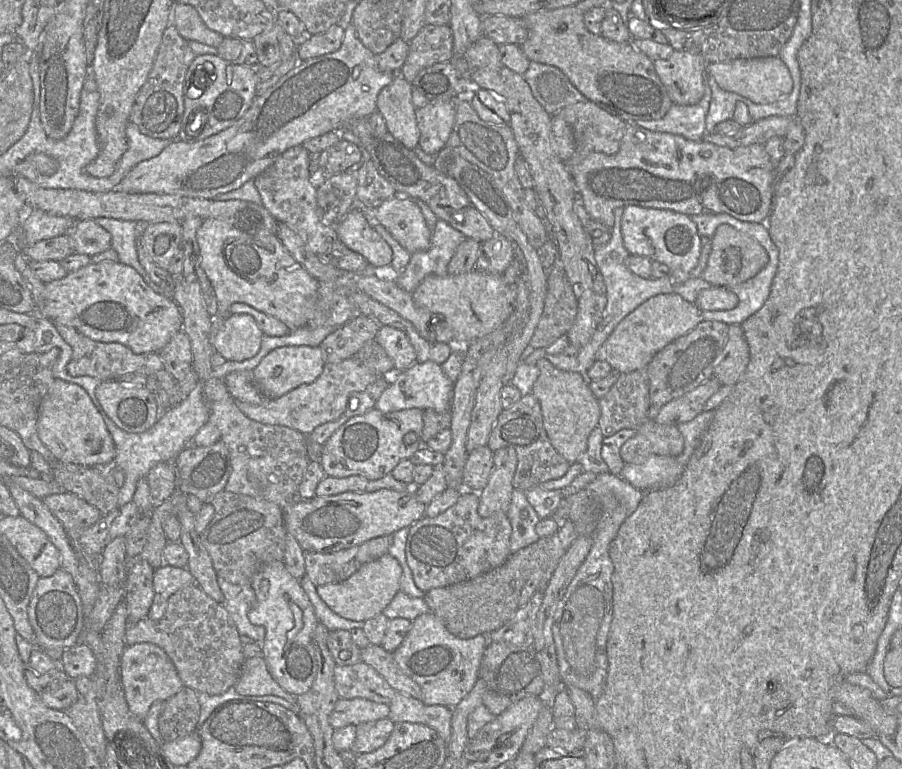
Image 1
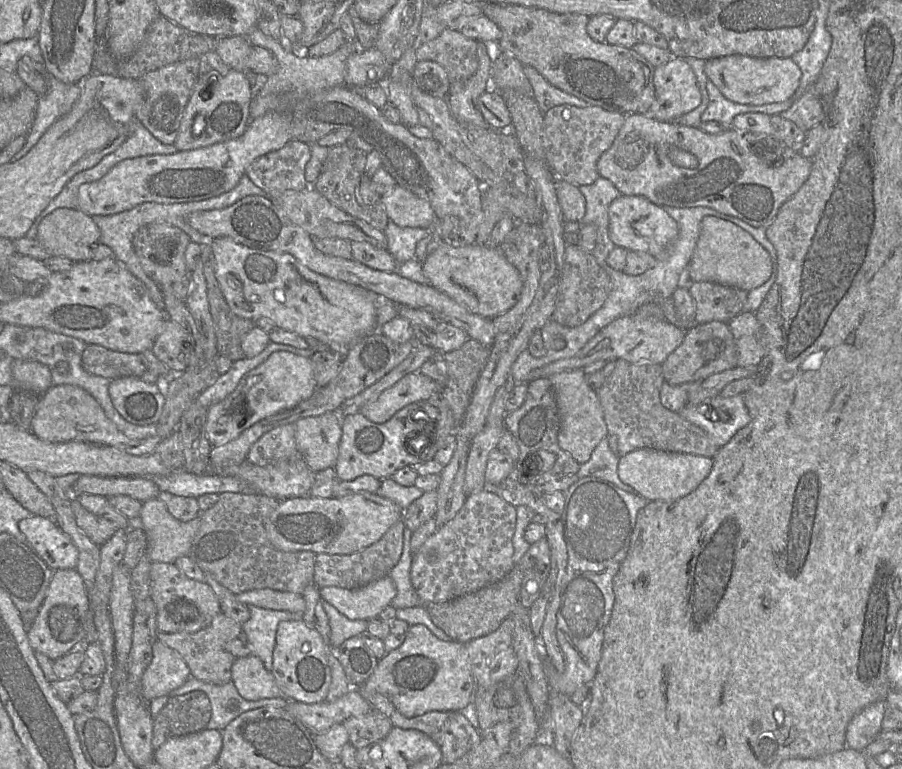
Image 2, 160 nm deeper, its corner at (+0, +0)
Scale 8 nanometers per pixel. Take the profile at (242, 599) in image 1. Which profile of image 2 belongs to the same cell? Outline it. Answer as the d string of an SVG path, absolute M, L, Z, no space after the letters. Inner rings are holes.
M253 605L247 607L250 618L241 624L242 631L247 636L251 654L259 657L265 668L271 672L278 624L281 621L302 619L302 614L265 609Z

